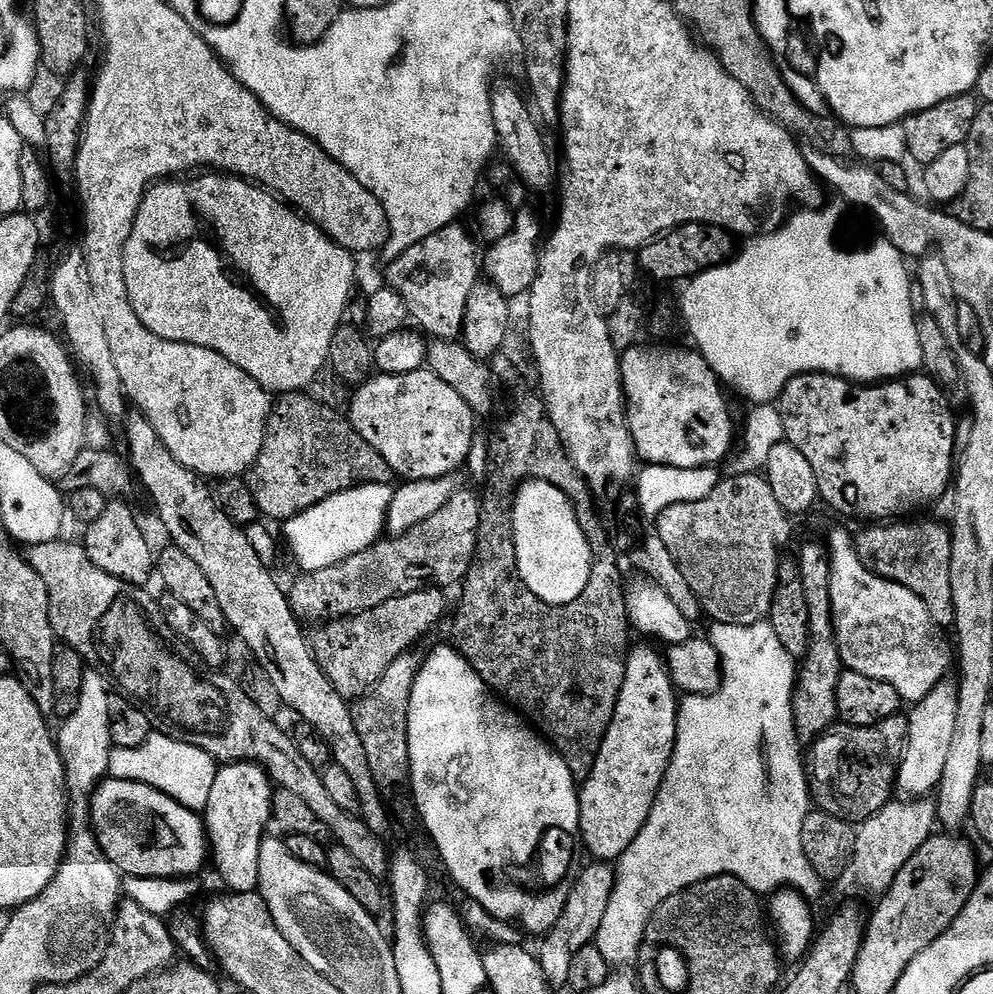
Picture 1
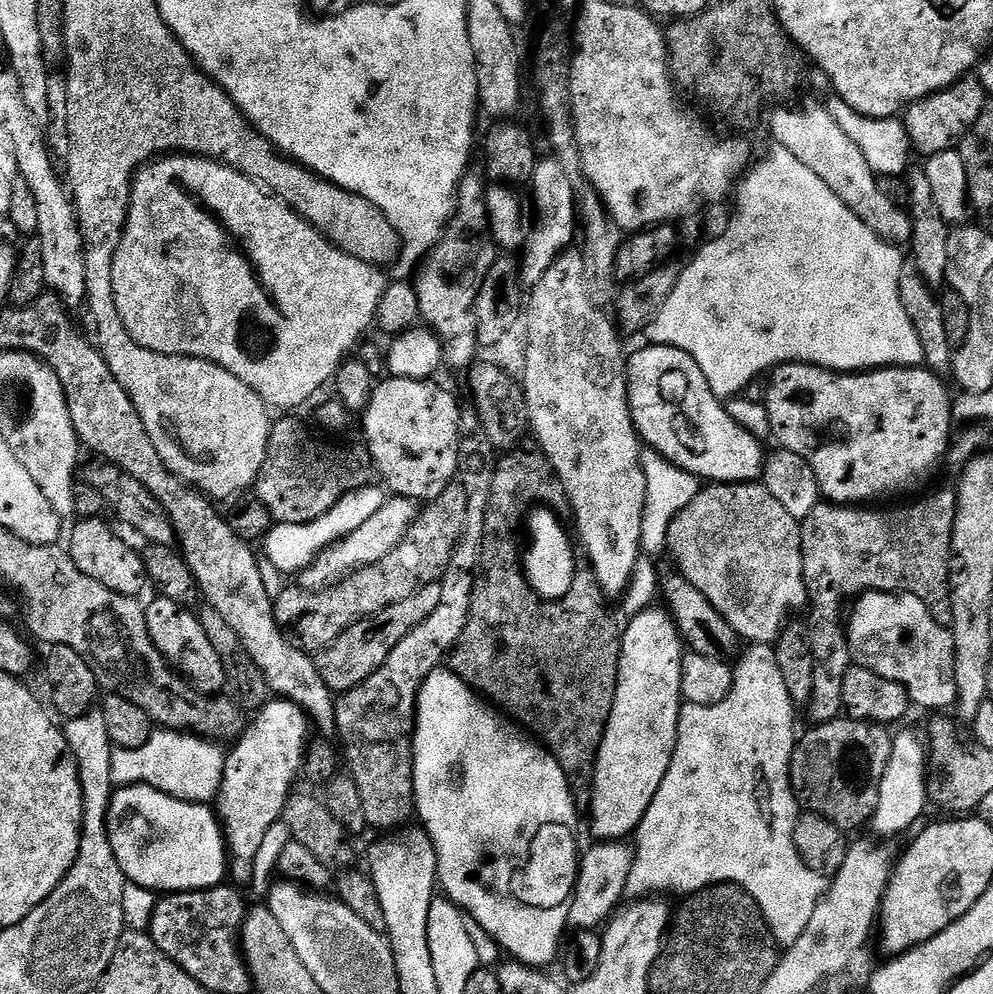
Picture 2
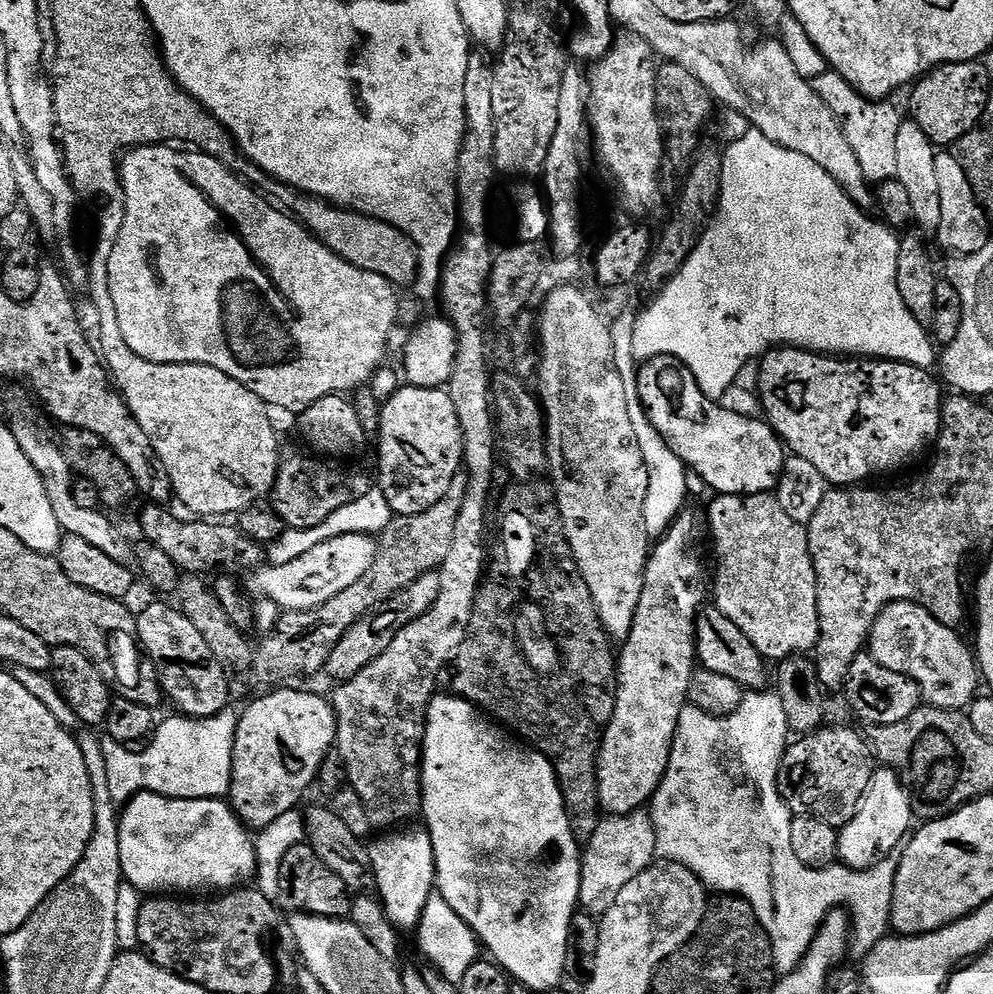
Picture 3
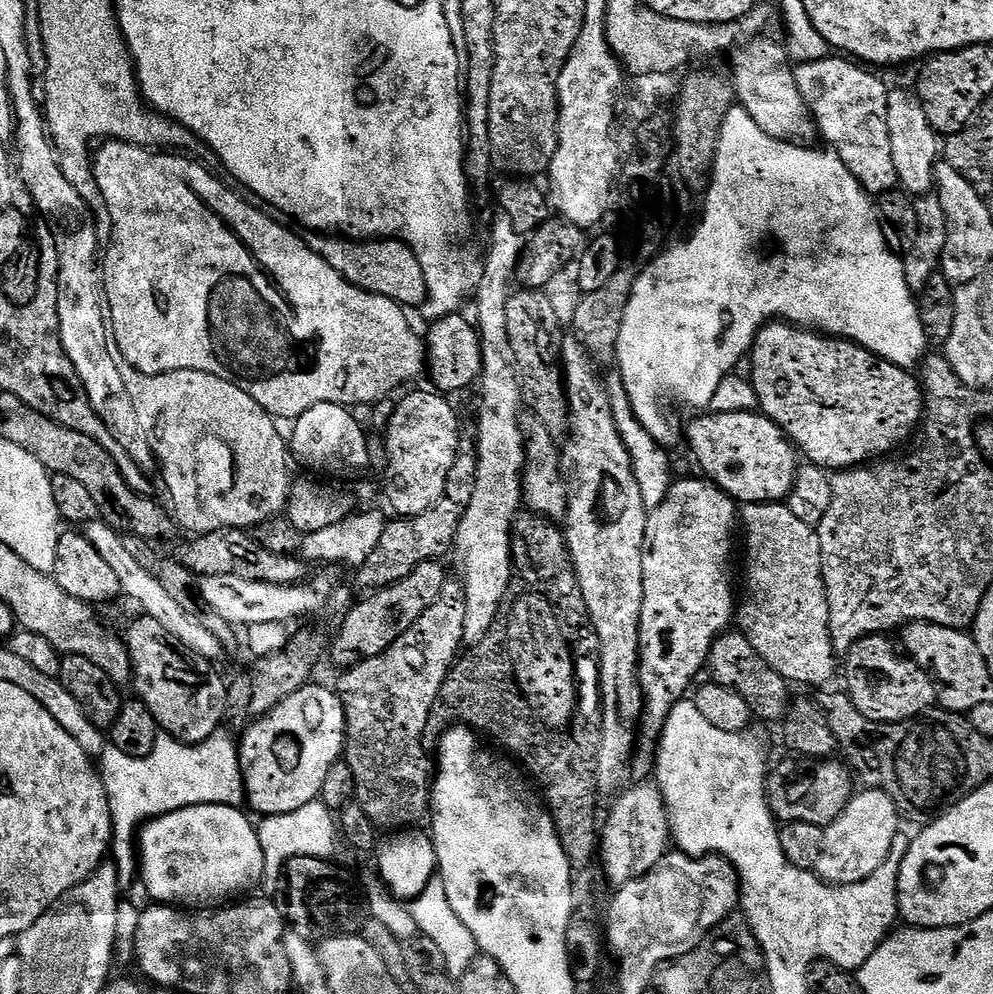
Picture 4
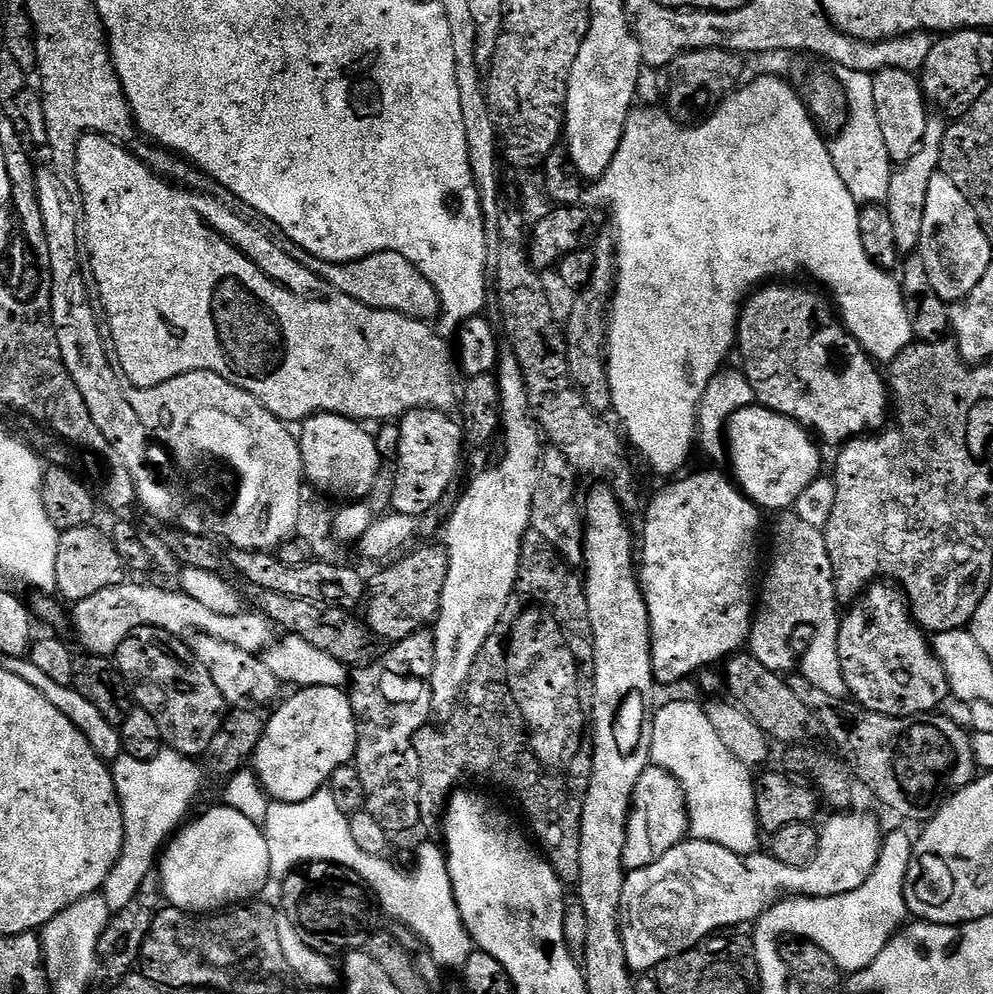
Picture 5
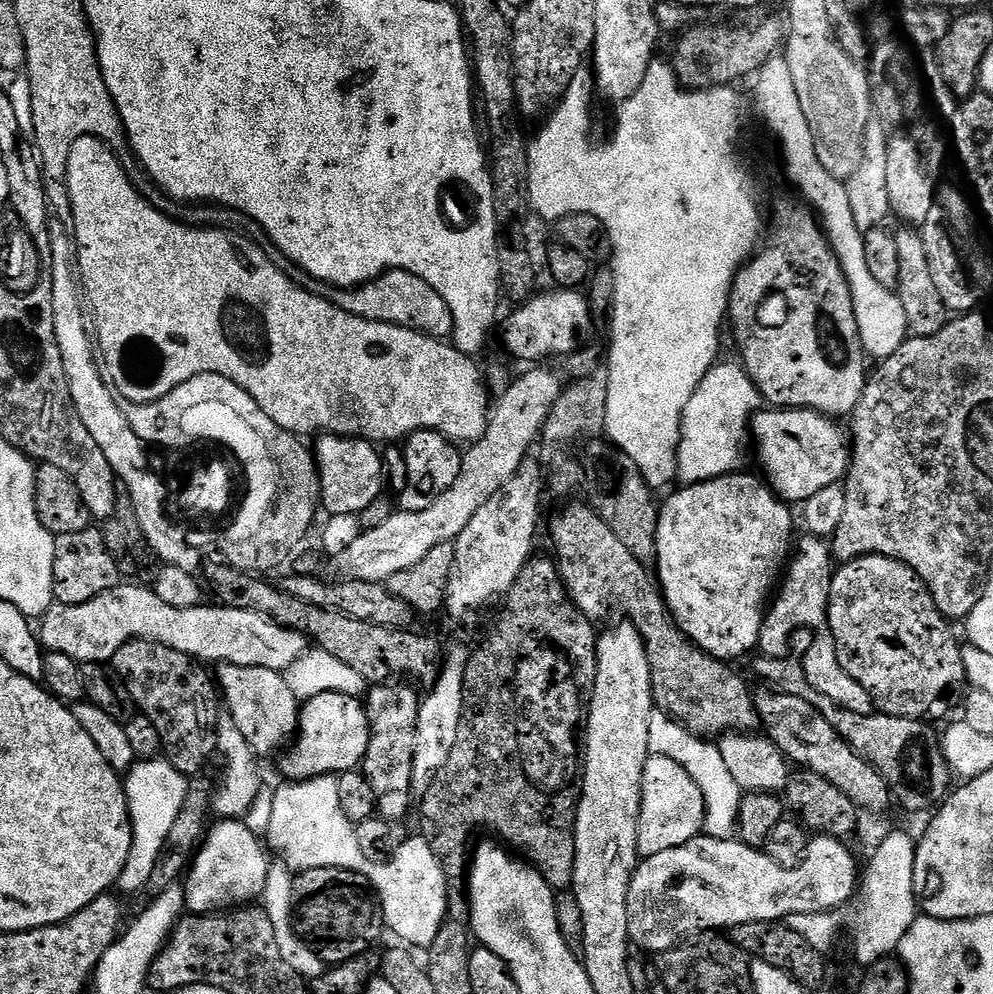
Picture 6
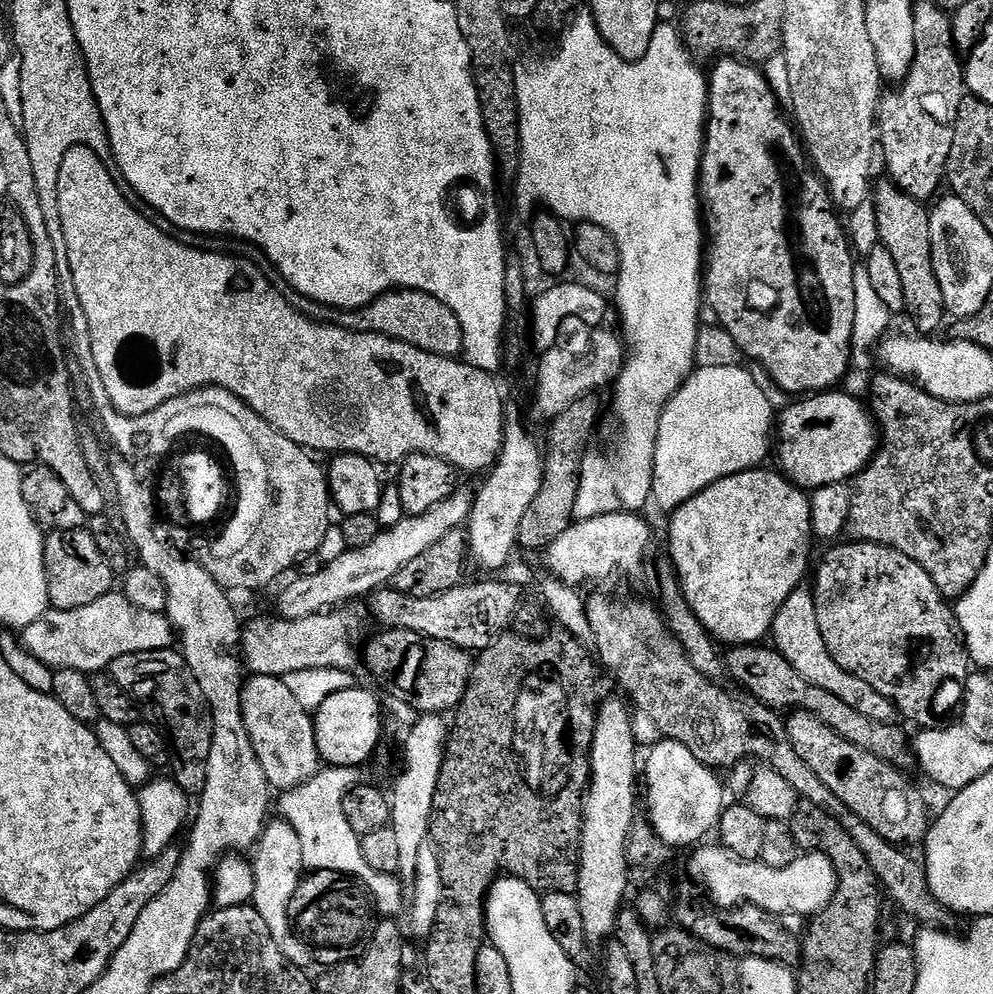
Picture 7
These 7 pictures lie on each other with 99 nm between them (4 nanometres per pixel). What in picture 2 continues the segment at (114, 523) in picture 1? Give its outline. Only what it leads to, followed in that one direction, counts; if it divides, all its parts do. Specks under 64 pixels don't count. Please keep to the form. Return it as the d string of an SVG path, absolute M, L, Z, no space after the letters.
M107 519L80 520L72 532L72 541L66 544L66 551L82 574L94 578L94 582L102 582L102 586L110 586L112 592L123 596L139 597L140 591L149 583L144 557L135 552L110 525Z

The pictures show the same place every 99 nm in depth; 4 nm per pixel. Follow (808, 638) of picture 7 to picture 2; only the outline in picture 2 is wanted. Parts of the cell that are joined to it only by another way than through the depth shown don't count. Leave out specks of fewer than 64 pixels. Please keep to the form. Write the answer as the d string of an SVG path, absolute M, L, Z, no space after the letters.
M753 482L751 484L712 484L711 486L701 487L700 492L692 499L690 506L682 509L674 519L668 531L668 547L667 551L672 552L672 556L676 559L675 567L680 575L687 578L690 586L695 586L698 590L702 590L702 594L706 594L706 598L710 602L710 606L714 606L714 610L718 610L718 614L722 614L722 618L726 618L726 622L730 622L730 626L736 631L741 641L747 642L749 645L766 644L775 645L777 638L780 636L784 625L789 623L791 612L803 613L808 606L808 591L806 590L806 582L802 574L802 534L800 533L800 521L794 519L787 510L778 503L778 498L774 498L774 494L770 494L770 490L764 488L763 483Z

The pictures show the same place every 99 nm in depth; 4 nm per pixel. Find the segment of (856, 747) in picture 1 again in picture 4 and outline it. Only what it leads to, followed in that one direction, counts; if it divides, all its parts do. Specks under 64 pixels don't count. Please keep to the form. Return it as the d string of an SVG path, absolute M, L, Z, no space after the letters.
M788 754L785 757L768 774L768 805L772 815L784 824L810 822L827 826L834 823L854 795L854 776L849 765L836 758L824 758L817 763L811 756Z

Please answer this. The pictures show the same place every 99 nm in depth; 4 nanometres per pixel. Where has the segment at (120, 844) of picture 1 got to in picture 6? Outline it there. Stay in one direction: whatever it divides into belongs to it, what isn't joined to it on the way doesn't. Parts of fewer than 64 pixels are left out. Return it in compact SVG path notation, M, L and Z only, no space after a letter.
M221 819L216 823L220 824L207 829L186 872L184 903L192 914L220 914L247 905L255 901L252 900L255 896L257 899L264 894L270 856L261 837L255 836L247 823L240 820Z

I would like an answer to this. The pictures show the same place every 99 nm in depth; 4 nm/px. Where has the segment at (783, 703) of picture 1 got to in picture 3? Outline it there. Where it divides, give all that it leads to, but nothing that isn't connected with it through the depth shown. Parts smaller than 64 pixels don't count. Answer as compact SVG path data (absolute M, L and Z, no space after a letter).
M749 691L745 695L744 701L738 706L738 710L734 710L729 716L711 716L703 712L701 708L685 706L680 711L680 717L678 718L678 726L676 727L674 742L672 743L672 753L668 759L668 769L658 786L658 790L653 794L650 801L650 815L654 822L657 853L665 861L681 864L688 868L702 881L704 887L713 893L731 894L740 897L741 900L745 900L754 910L758 922L764 927L766 934L770 938L774 968L780 974L793 972L797 968L802 962L806 950L810 950L810 942L814 942L820 924L830 913L837 910L847 912L852 921L852 934L850 937L851 955L853 957L856 955L857 958L868 956L870 950L874 950L874 946L878 946L878 942L889 935L890 925L892 923L894 882L898 874L898 866L900 865L899 855L896 854L885 856L883 860L880 860L874 866L870 866L864 872L860 872L856 868L848 868L839 862L831 864L828 868L811 868L810 866L802 866L802 862L798 862L798 858L794 858L794 846L790 843L790 826L792 825L793 815L792 811L786 806L786 802L782 798L780 787L778 786L780 763L784 757L785 750L788 749L789 743L790 729L786 722L786 713L782 710L782 698L778 698L775 691Z

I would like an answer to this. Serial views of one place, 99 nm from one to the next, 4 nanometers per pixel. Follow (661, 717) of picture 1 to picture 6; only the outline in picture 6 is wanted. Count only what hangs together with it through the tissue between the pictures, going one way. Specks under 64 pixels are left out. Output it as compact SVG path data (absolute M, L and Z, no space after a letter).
M741 470L706 482L680 486L665 504L659 505L656 535L654 572L676 625L707 656L729 662L736 662L739 656L759 645L766 605L773 591L772 580L781 579L794 544L793 509L759 475L747 476L746 473Z

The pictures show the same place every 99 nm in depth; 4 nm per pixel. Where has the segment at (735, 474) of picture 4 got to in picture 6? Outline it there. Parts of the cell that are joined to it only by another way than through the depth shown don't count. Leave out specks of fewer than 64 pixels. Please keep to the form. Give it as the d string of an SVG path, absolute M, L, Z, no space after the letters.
M773 408L757 411L750 425L754 452L760 455L766 483L781 500L803 505L818 490L838 484L848 475L850 444L835 419L809 408Z

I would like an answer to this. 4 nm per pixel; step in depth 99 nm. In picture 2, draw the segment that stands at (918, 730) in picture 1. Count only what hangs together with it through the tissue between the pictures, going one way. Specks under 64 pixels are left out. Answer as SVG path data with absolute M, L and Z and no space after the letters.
M896 732L892 738L892 753L886 772L882 774L878 790L878 806L870 821L880 836L896 836L904 832L924 812L924 804L928 798L928 753L923 739L920 740L912 732Z

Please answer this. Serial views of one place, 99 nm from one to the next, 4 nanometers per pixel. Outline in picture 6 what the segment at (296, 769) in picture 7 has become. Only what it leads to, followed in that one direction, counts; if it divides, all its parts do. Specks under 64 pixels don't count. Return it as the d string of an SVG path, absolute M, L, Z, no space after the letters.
M222 664L215 669L214 676L222 693L226 714L234 726L238 726L242 738L250 742L257 757L272 756L276 751L279 753L297 735L302 704L294 698L281 673L258 666Z

